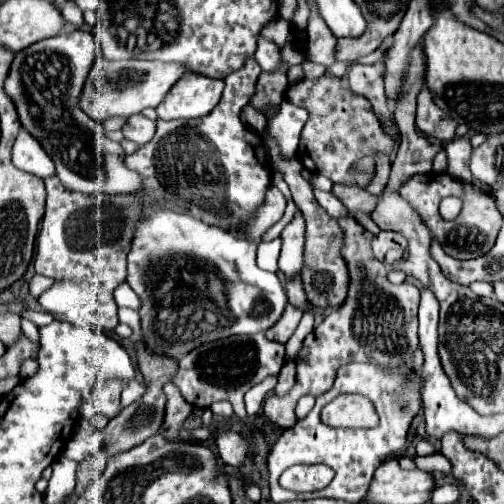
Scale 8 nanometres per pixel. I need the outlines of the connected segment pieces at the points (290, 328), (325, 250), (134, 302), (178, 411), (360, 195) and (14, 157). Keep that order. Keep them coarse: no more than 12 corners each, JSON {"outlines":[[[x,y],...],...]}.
{"outlines":[[[287,303],[279,323],[265,335],[273,341],[287,343],[293,335],[301,309]],[[265,129],[273,167],[307,221],[303,291],[311,305],[339,307],[349,275],[343,235]],[[127,283],[115,289],[119,307],[139,307],[139,297]],[[173,383],[167,395],[163,435],[179,439],[179,427],[193,413]],[[335,185],[333,193],[351,215],[371,215],[377,197],[359,189]],[[27,131],[11,149],[17,169],[47,179],[53,161]]]}

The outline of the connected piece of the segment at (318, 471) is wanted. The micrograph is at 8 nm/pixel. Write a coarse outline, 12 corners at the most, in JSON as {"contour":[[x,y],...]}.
{"contour":[[293,465],[283,487],[317,491],[331,483],[327,465]]}

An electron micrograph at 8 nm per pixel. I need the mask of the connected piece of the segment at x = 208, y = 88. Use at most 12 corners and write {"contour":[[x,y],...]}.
{"contour":[[187,73],[157,117],[205,117],[219,103],[221,79]]}

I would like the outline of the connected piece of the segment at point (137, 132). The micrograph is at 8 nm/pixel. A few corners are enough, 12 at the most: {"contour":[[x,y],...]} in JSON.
{"contour":[[137,113],[123,125],[125,139],[145,145],[153,139],[155,121]]}

